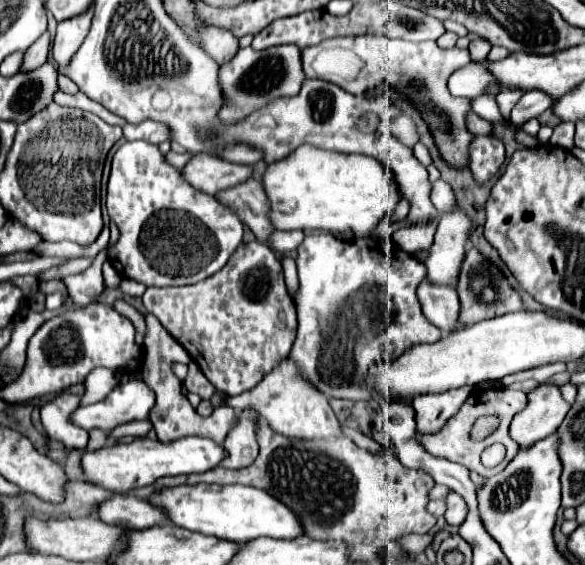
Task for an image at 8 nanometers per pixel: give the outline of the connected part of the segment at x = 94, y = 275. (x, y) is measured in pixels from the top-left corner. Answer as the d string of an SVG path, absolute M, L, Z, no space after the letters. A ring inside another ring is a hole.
M110 223L110 243L93 260L93 264L84 272L70 275L62 279L71 296L74 308L86 307L102 295L105 289L102 265L108 259L108 249L118 241L118 227ZM94 279L94 281L92 281Z

